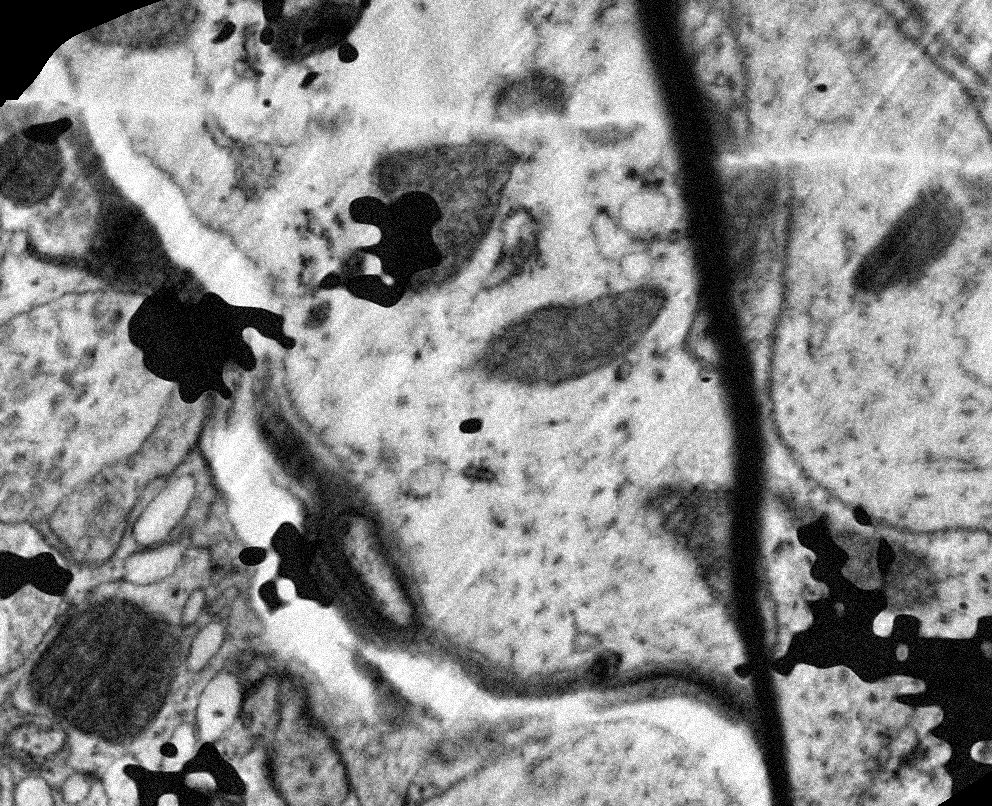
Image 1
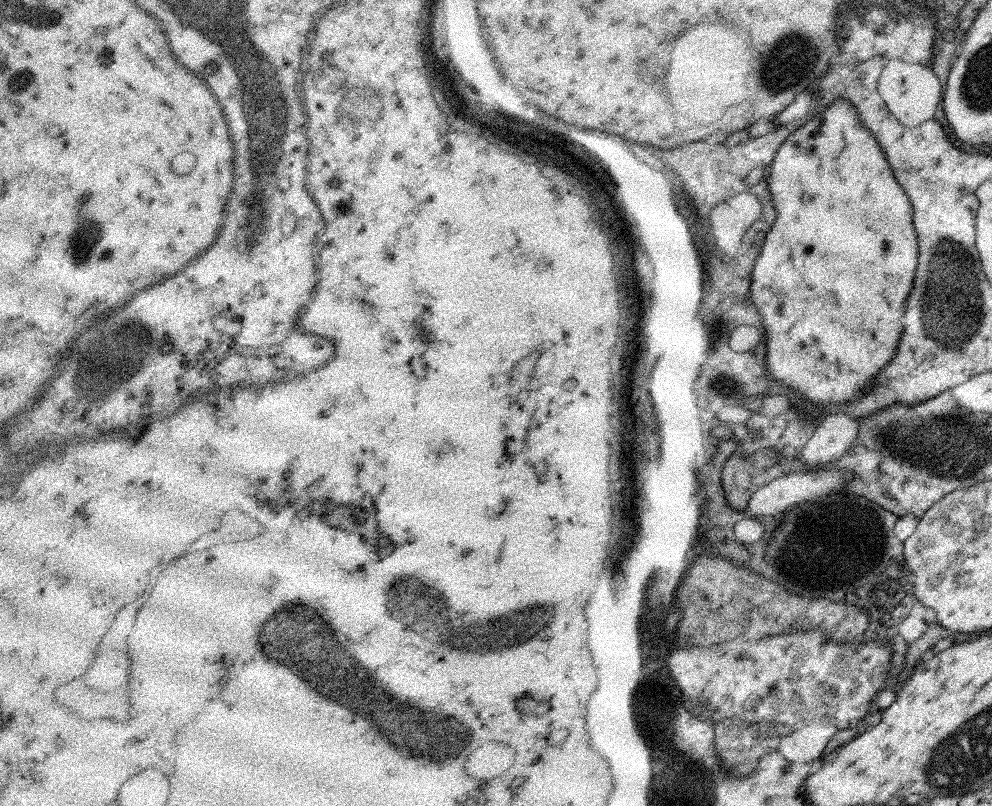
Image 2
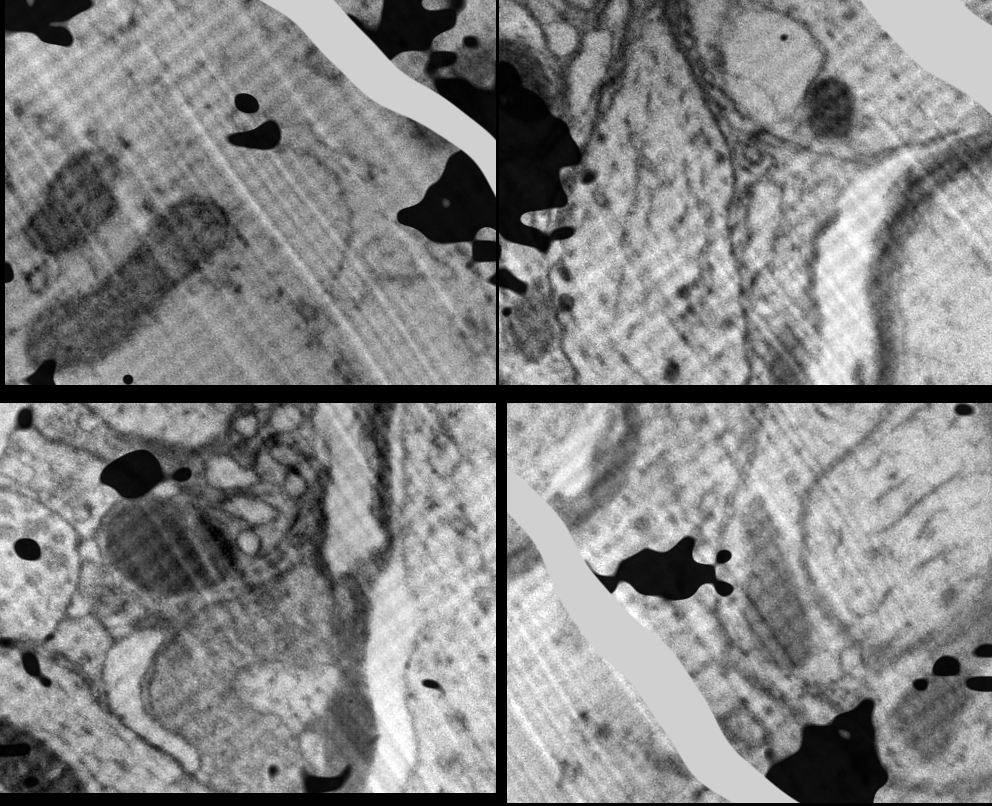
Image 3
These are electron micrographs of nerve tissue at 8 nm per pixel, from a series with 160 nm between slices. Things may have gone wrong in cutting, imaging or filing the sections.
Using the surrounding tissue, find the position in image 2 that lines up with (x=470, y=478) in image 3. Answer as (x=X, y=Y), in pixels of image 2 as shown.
(x=508, y=480)

